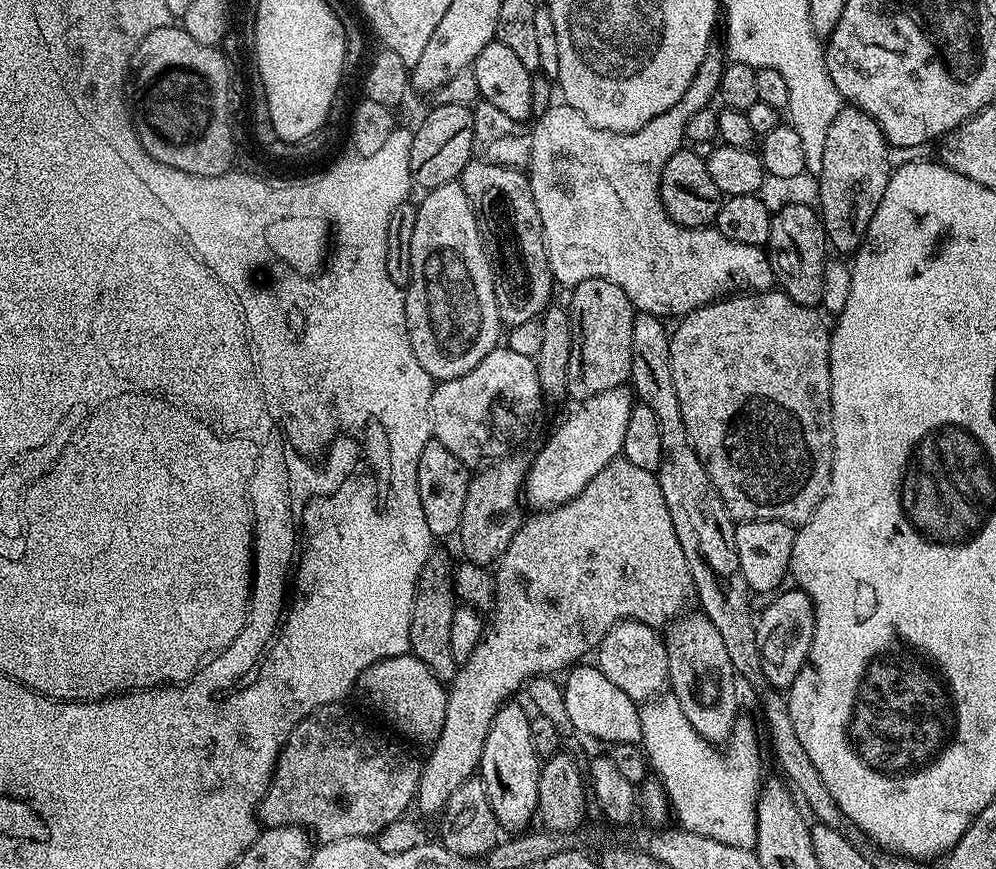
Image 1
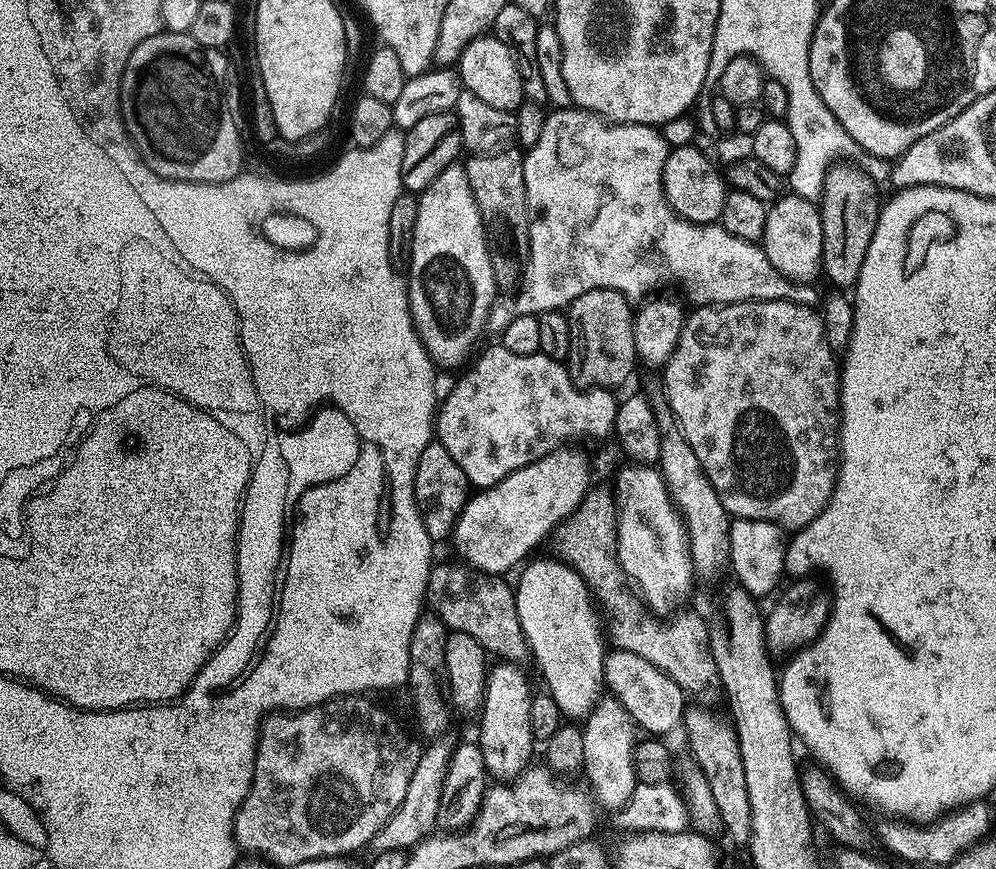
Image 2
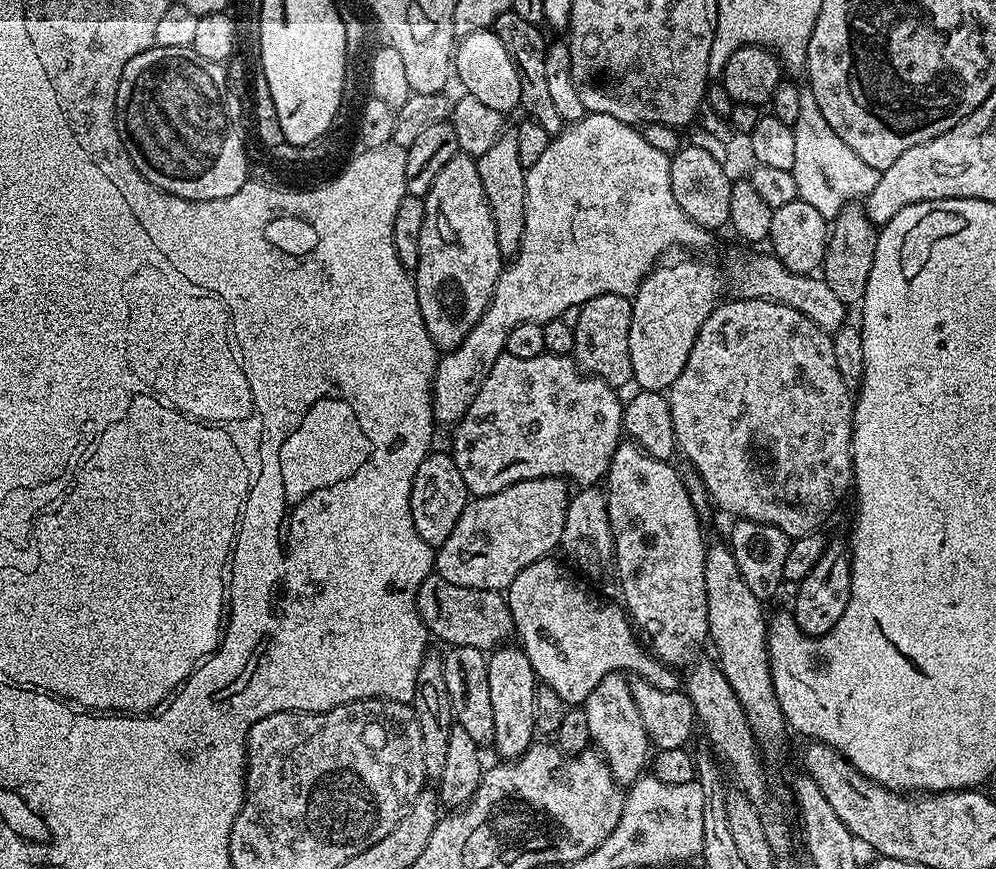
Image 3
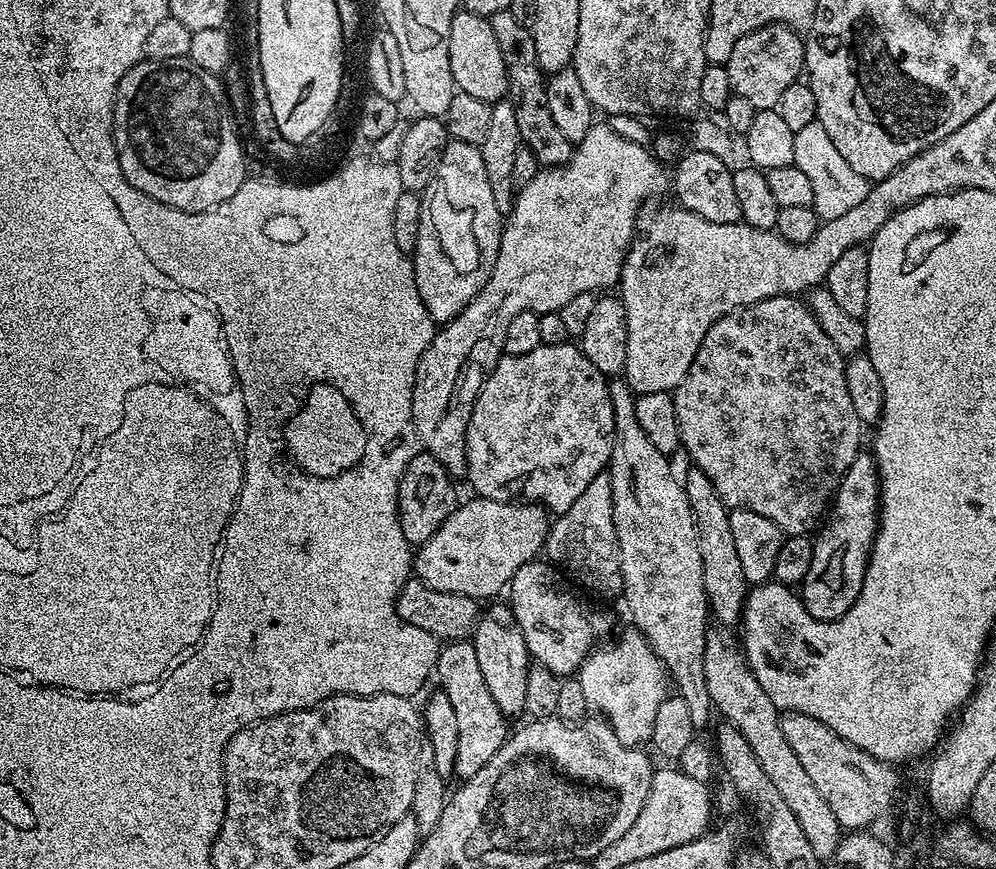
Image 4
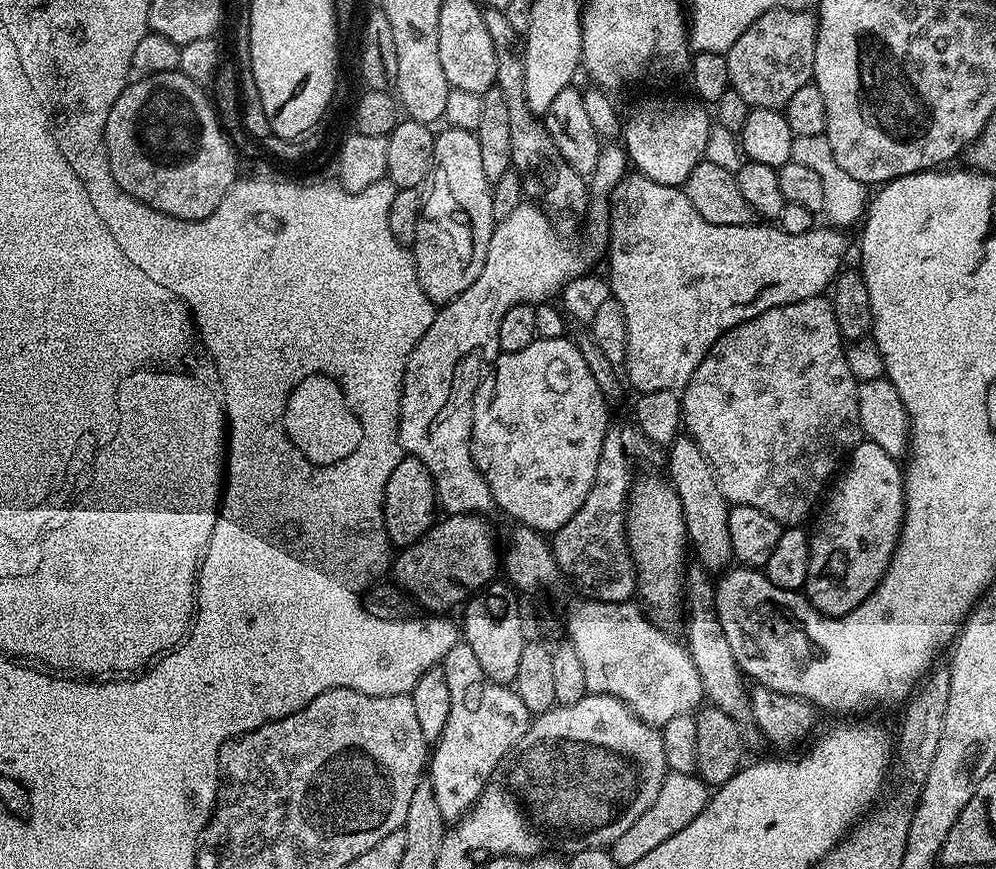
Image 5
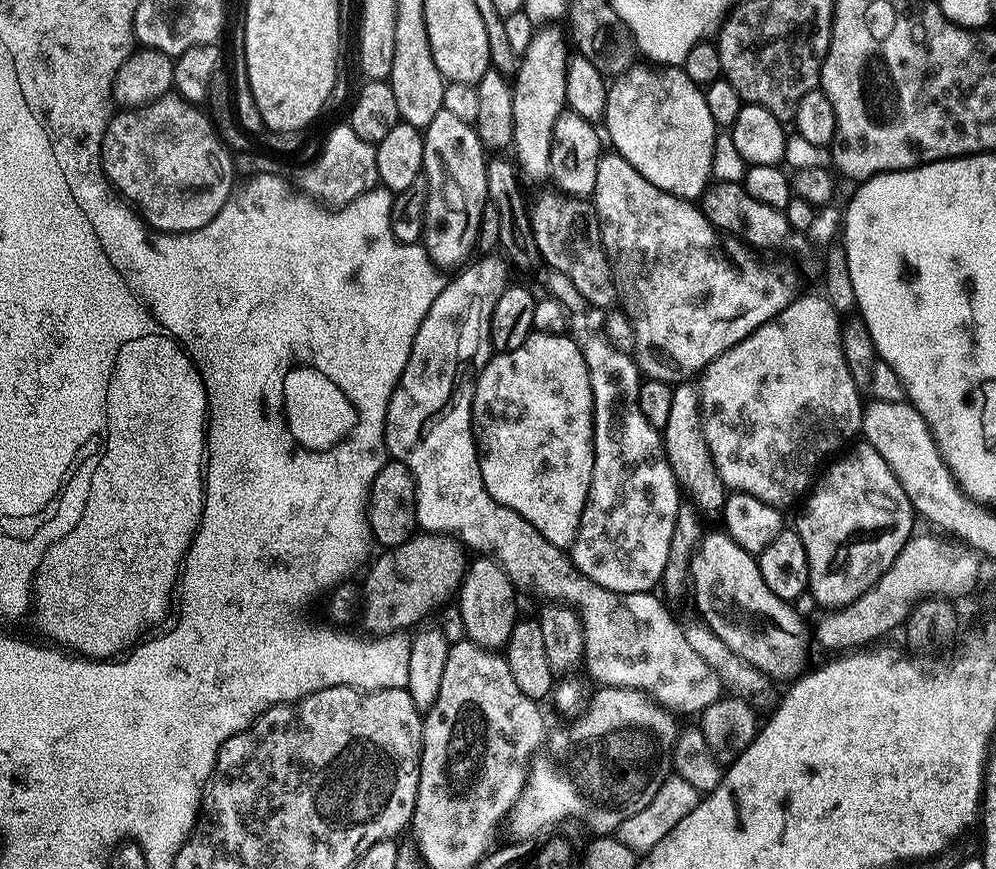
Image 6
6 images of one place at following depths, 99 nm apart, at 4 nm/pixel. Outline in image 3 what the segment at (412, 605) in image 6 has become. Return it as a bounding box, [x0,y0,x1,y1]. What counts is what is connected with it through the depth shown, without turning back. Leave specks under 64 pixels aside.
[435,476,570,589]

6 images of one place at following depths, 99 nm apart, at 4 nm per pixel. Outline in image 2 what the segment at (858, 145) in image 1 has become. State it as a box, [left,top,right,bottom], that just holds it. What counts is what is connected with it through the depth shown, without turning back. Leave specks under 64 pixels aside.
[818,163,882,289]

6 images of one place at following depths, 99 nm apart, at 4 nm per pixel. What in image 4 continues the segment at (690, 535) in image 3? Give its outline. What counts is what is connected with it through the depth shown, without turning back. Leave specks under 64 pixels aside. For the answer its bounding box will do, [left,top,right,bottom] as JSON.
[607,378,713,730]

